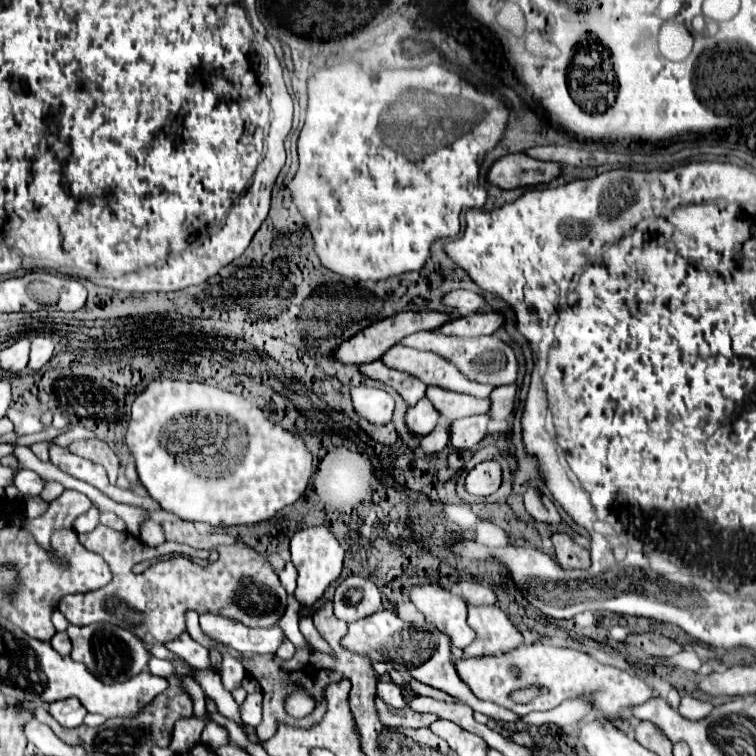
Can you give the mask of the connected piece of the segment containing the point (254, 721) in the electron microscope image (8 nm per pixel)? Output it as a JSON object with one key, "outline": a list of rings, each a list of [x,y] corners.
{"outline":[[[252,693],[246,697],[244,705],[240,707],[242,711],[242,721],[248,727],[258,727],[262,721],[262,693]]]}

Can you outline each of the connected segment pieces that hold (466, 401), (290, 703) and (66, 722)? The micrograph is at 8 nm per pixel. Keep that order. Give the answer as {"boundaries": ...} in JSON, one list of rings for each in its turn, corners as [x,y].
{"boundaries":[[[[428,387],[426,397],[428,401],[432,401],[432,405],[436,405],[436,411],[446,421],[472,417],[476,413],[480,415],[480,413],[486,413],[490,407],[488,399],[476,399],[476,397],[470,397],[464,393],[452,393],[440,387]]],[[[294,689],[288,697],[286,697],[286,703],[284,703],[284,709],[290,717],[296,717],[296,719],[302,719],[306,715],[312,713],[314,709],[314,699],[304,691],[304,689]]],[[[62,699],[62,701],[54,701],[50,703],[50,715],[62,725],[62,727],[78,727],[82,725],[84,717],[86,717],[86,709],[84,705],[80,705],[78,699]]]]}

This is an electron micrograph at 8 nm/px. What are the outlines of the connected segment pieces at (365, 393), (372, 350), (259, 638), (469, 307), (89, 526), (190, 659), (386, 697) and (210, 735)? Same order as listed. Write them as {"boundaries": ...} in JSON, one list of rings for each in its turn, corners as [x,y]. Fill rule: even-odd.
{"boundaries":[[[[356,387],[352,389],[354,411],[374,425],[386,425],[392,419],[394,399],[378,387]]],[[[408,311],[408,313],[398,313],[394,317],[386,317],[378,323],[372,323],[370,327],[362,329],[360,333],[356,333],[352,339],[348,341],[342,341],[334,351],[332,351],[332,357],[344,365],[362,365],[362,363],[368,363],[368,361],[376,361],[380,359],[390,347],[394,347],[400,339],[416,333],[416,331],[434,331],[438,329],[444,321],[448,321],[448,315],[442,315],[442,313],[434,313],[434,311],[428,311],[428,313],[414,313],[414,311]]],[[[202,615],[200,625],[214,641],[242,653],[276,653],[286,637],[280,627],[250,629],[216,615]]],[[[466,289],[446,293],[442,297],[442,303],[446,307],[454,309],[458,315],[470,315],[470,313],[476,313],[480,307],[484,307],[482,295],[478,295],[474,291],[466,291]]],[[[92,507],[86,515],[80,515],[76,521],[74,521],[74,531],[76,533],[88,533],[88,531],[92,531],[100,521],[98,521],[98,515],[100,515],[100,511],[98,511],[98,507]]],[[[188,633],[180,635],[176,641],[166,643],[166,649],[170,649],[172,653],[176,653],[180,659],[184,659],[186,663],[190,663],[196,669],[206,669],[210,667],[210,659],[208,659],[208,649],[202,647],[200,643],[196,643]]],[[[378,681],[376,685],[376,695],[390,707],[406,707],[406,701],[404,701],[404,687],[398,687],[394,685],[392,681]]],[[[210,721],[210,723],[204,727],[204,731],[202,731],[202,743],[204,743],[206,747],[214,749],[214,751],[216,751],[218,747],[230,743],[230,737],[228,737],[226,727],[218,725],[216,721]]]]}

